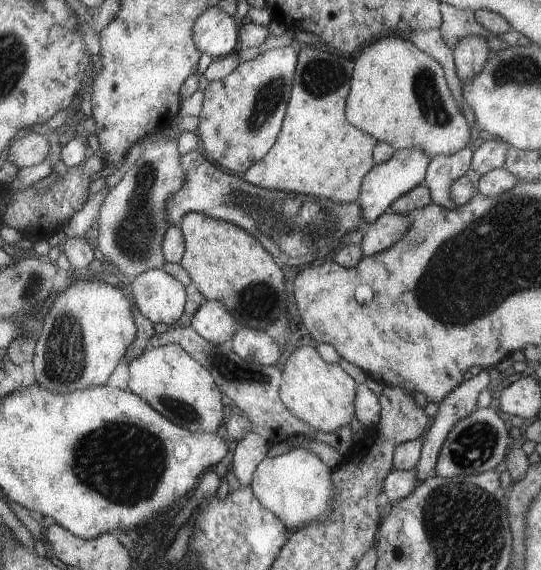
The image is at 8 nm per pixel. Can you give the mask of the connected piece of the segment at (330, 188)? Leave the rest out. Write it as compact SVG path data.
M308 46L300 48L290 101L283 117L284 133L280 133L280 141L272 145L268 157L261 157L248 173L244 172L244 181L262 189L330 199L336 203L357 199L363 177L375 164L372 152L377 141L347 120L346 99L352 70L350 59Z

